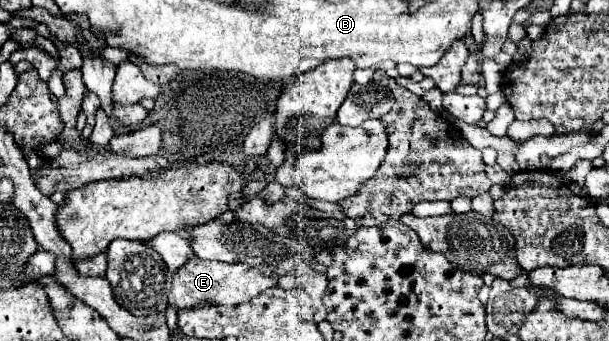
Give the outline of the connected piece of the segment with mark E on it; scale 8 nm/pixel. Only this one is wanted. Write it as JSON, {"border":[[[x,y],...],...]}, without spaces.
{"border":[[[197,257],[189,259],[185,267],[173,273],[173,289],[169,293],[169,303],[177,305],[177,309],[191,309],[195,305],[239,305],[261,291],[275,287],[277,277],[273,275],[273,267],[245,267],[241,263],[217,263],[217,261],[201,261]]]}

